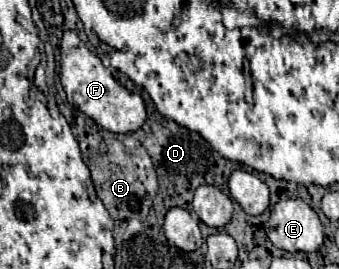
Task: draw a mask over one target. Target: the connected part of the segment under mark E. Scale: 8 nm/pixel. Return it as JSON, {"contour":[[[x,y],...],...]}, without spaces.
{"contour":[[[279,199],[265,223],[269,241],[283,251],[317,251],[323,243],[323,223],[301,199]]]}

